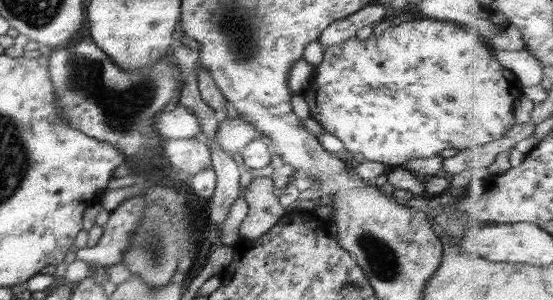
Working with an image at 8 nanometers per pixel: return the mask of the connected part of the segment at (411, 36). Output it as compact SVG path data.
M432 18L424 20L411 20L406 22L388 23L386 29L378 38L370 35L365 41L359 41L356 37L323 50L322 61L314 67L312 81L299 94L304 98L308 107L309 115L315 117L329 135L338 138L346 149L345 157L354 159L356 153L362 153L366 161L378 161L388 166L400 166L403 161L410 158L430 157L436 155L442 149L451 152L466 149L466 147L480 147L488 142L502 139L506 132L517 124L514 115L514 102L523 96L522 86L518 77L502 67L496 57L492 55L489 45L484 43L482 34L466 33L462 26L448 21L438 21Z

